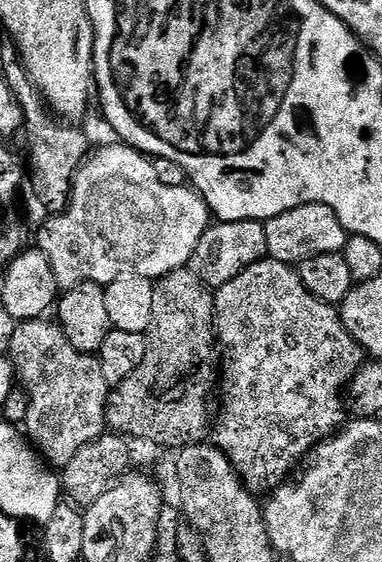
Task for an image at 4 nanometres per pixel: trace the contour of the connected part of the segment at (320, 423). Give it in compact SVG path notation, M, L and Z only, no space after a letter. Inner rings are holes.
M265 259L254 263L250 267L246 267L246 271L242 271L242 275L238 275L234 279L230 279L230 283L226 283L218 290L215 290L216 298L216 335L218 338L219 348L222 350L222 357L228 362L225 363L224 369L222 365L222 385L224 381L224 406L220 409L220 418L214 421L214 444L226 455L226 459L230 459L230 463L234 467L234 471L243 481L245 487L251 489L253 494L267 494L276 488L285 480L284 477L296 464L299 466L301 462L307 458L308 454L316 448L322 441L328 440L333 433L339 433L346 421L346 390L352 381L360 366L366 360L364 349L350 335L350 331L346 331L346 327L342 323L339 312L333 306L327 305L325 301L319 301L314 294L307 289L302 283L299 272L293 266L282 263L281 261L273 261Z

